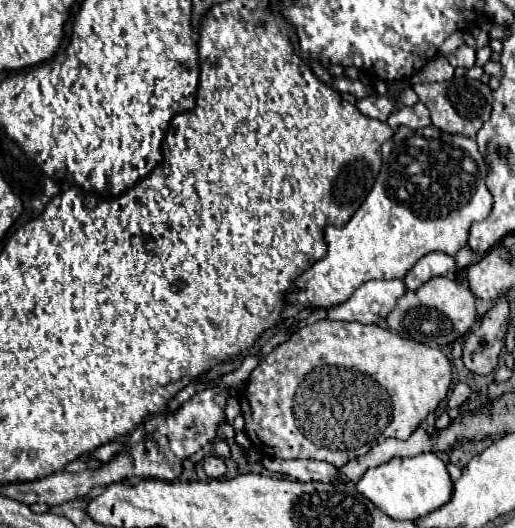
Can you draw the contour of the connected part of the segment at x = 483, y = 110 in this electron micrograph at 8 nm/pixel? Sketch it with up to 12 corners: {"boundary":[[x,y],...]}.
{"boundary":[[476,79],[412,85],[432,125],[476,137],[492,91]]}

